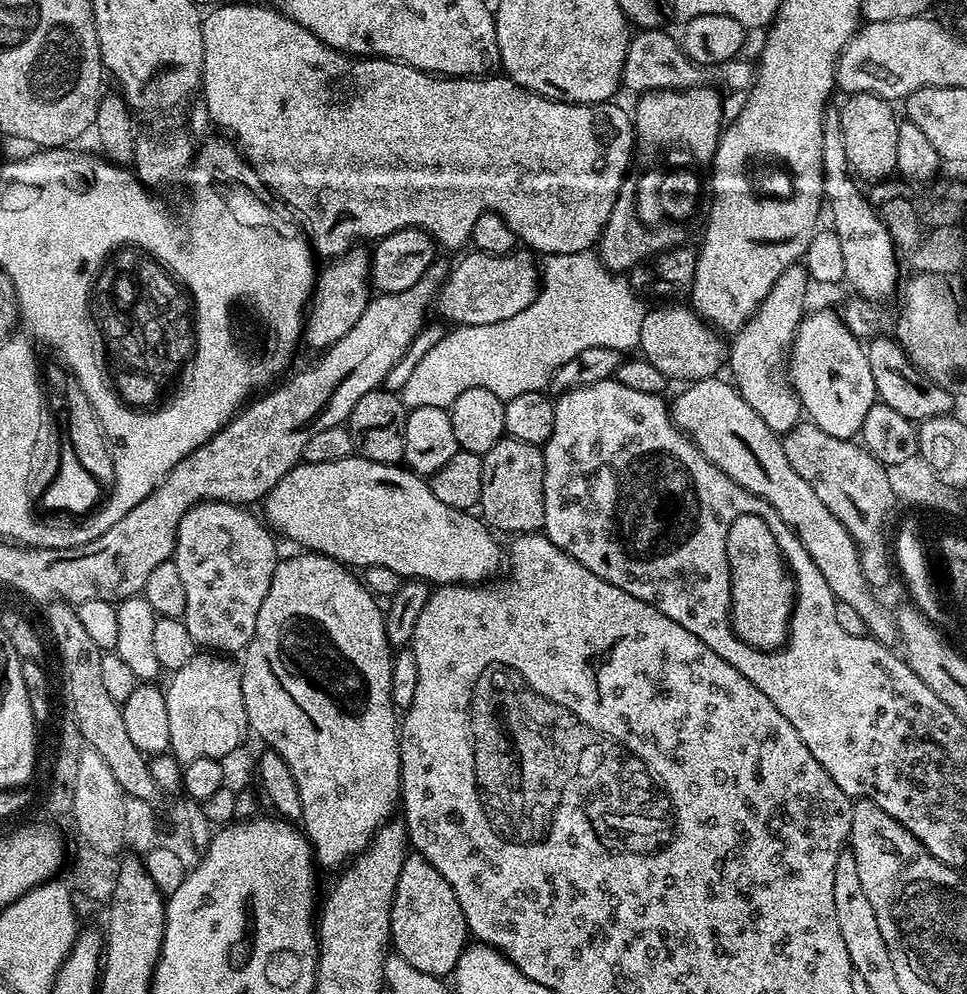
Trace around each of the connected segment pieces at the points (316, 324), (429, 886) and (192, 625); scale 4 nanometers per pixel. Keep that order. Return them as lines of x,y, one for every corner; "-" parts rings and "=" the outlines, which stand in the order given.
357,246
345,256
333,259
328,269
321,271
316,277
316,286
312,289
310,307
306,312
303,343
312,348
327,350
338,338
346,338
350,329
362,318
362,310
366,310
369,300
374,295
372,286
372,262
367,251
=
419,854
407,856
402,874
398,874
396,901
392,903
391,943
395,951
415,969
448,978
469,940
468,923
450,882
446,882
446,878
442,878
442,874
438,874
438,870
426,862
426,858
=
204,501
183,516
176,533
174,559
186,591
184,625
199,647
220,654
241,653
252,641
258,612
280,561
273,533
248,512
239,505

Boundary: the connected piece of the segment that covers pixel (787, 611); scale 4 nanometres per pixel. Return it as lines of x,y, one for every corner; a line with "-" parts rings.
740,515
727,531
727,558
731,570
732,628
736,636
761,652
773,652
787,643
795,604
795,584
777,540
756,515

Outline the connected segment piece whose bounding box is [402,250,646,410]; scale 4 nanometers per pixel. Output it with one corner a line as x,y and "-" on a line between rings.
592,250
578,254
554,254
543,262
540,292
536,300
522,310
522,314
514,314
514,318
494,322
490,326
461,324
448,330
452,332
446,333
433,348
425,350
424,357
413,366
412,373
404,380
402,399
405,408
411,410
418,406
438,406
451,409
458,394
471,388
485,388
506,402
510,398
518,398
518,394
544,392
551,385
552,375
566,366
570,358
582,354
582,350
602,346
624,354
626,350
639,347
646,306
643,306
643,299
625,277
609,271

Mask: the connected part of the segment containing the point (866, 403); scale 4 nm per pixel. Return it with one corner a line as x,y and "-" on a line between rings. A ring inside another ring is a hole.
809,311
792,339
786,361
787,375
807,419
843,440
852,440
859,433
870,406
878,402
868,354
859,342
857,333
834,313

